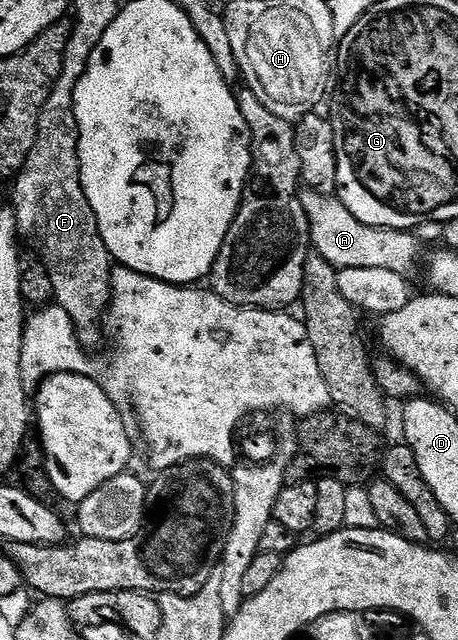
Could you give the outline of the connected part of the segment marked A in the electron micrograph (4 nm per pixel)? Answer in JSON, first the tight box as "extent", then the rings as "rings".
{"extent":[302,193,421,274],"rings":[[[330,193],[302,194],[305,215],[311,224],[311,243],[314,252],[320,253],[337,270],[349,267],[385,267],[385,271],[410,274],[419,257],[421,244],[414,234],[402,229],[378,229],[361,223],[357,215],[345,207],[338,196]]]}

